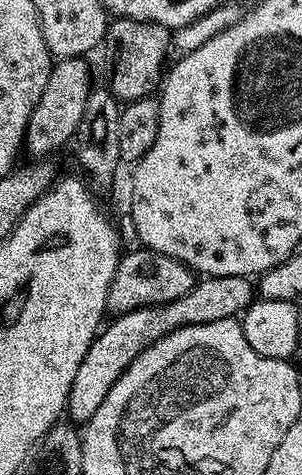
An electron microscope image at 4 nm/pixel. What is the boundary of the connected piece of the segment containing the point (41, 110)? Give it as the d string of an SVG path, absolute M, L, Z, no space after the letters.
M68 56L52 63L49 82L45 82L45 94L41 94L41 102L33 106L33 114L29 116L29 126L23 139L26 155L31 155L29 157L50 157L47 155L65 147L67 140L76 139L81 118L85 114L85 102L89 102L93 87L91 68L87 62L81 56Z

